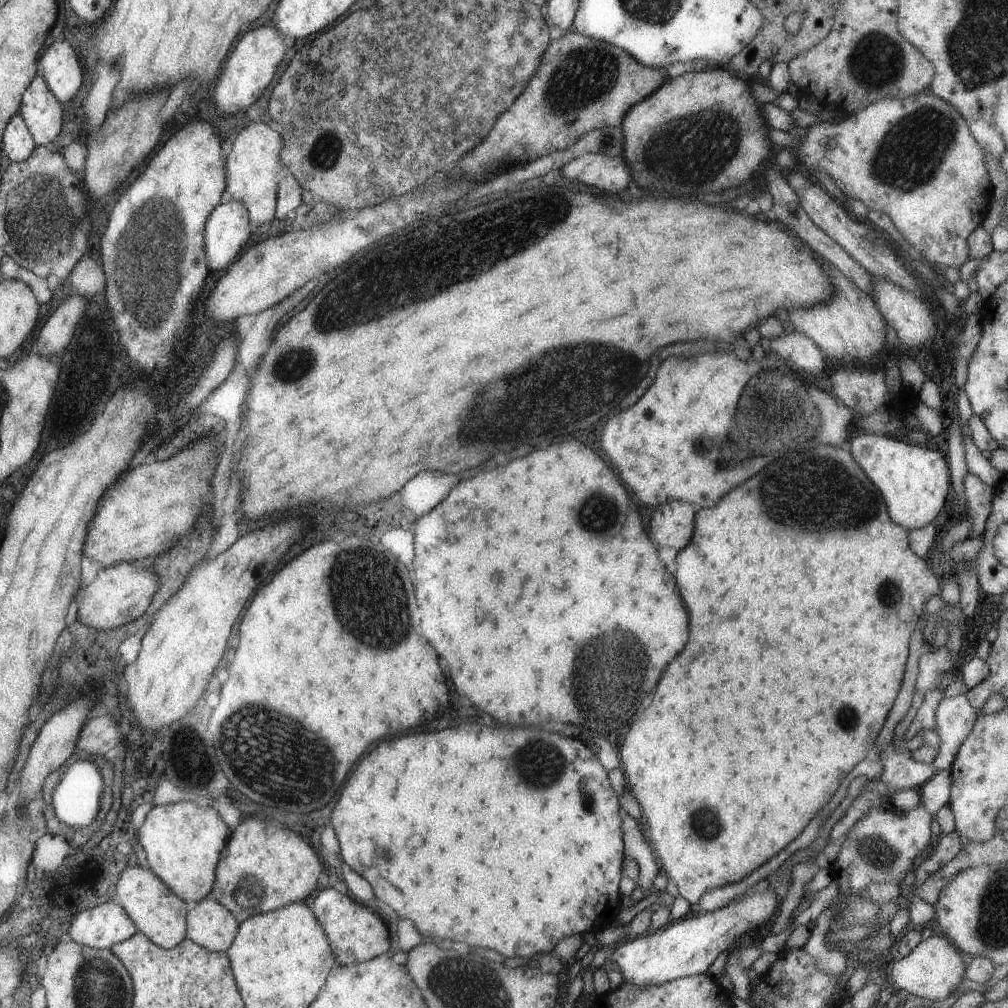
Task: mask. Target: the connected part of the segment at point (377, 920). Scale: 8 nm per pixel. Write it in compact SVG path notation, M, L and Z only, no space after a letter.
M330 885L316 896L312 910L328 937L336 964L361 963L381 954L390 953L391 938L388 935L387 924L373 908L352 895L344 895Z

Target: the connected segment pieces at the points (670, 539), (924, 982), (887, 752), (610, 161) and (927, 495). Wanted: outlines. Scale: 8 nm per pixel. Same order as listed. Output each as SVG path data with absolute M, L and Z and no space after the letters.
M677 500L661 502L653 512L650 520L649 538L660 548L672 547L680 550L688 546L695 530L695 514L698 509L690 503Z
M926 936L912 952L899 960L885 974L885 980L894 990L909 992L914 996L924 998L928 1003L944 1000L954 994L964 982L967 958L947 938Z
M894 734L892 742L884 748L878 762L884 764L881 778L872 781L882 781L890 788L890 791L916 788L924 784L934 775L940 772L933 764L916 761L911 757L911 752L906 748L894 750L892 744L900 741Z
M598 153L577 156L565 164L561 171L570 180L582 182L608 194L620 194L622 190L626 190L631 178L629 166L623 156L609 157Z
M864 432L850 440L850 452L884 498L890 519L904 529L926 527L948 504L952 487L949 464L938 450L890 435Z

